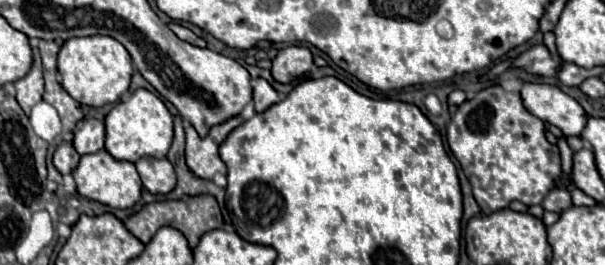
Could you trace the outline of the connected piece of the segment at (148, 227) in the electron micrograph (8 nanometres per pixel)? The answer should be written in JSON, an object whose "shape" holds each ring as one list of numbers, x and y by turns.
{"shape":[[194,196,190,198,188,202,182,202,182,200,168,200,168,202,154,202,154,204,146,204,140,212,132,214,124,226,128,228,128,232,132,232,142,244,148,244,152,240,152,236,162,228,162,226,172,226,176,230,180,230,186,240,188,240,188,246,190,248,196,248,198,240,210,232,210,230,216,230,216,228,222,228,222,214,220,214,220,208,218,208,218,202,214,196]]}

